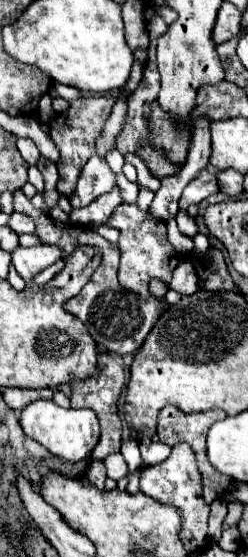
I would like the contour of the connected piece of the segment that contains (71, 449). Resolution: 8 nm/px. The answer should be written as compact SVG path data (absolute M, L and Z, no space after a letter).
M34 401L20 413L20 425L26 437L44 445L52 455L64 461L82 461L90 455L100 437L96 413L92 409L62 409L54 401Z

